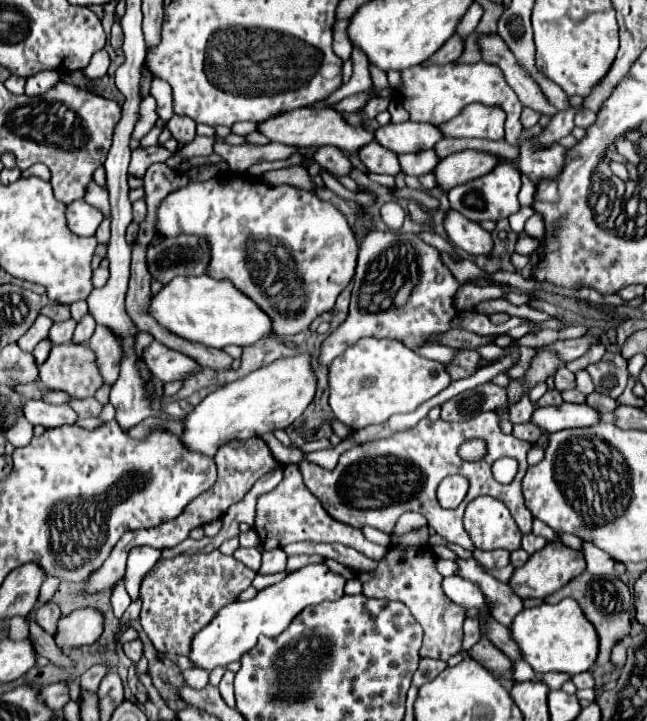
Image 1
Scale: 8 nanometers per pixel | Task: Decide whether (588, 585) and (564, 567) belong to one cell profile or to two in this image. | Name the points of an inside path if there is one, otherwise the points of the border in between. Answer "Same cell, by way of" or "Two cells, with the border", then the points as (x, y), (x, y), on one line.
Two cells, with the border (544, 599), (549, 594), (553, 594), (553, 592), (565, 586), (565, 584), (572, 582), (585, 571)

